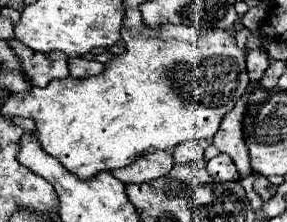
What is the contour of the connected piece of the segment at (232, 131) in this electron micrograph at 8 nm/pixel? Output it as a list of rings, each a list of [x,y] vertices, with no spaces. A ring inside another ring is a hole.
[[[249,87],[249,91],[245,93],[245,97],[239,99],[239,103],[231,109],[231,113],[227,113],[227,117],[223,117],[223,123],[217,131],[217,135],[213,137],[213,145],[229,155],[233,159],[233,163],[237,165],[239,171],[239,181],[247,179],[253,175],[251,167],[249,167],[249,153],[243,141],[243,131],[241,131],[241,119],[243,119],[243,105],[247,103],[247,97],[251,95],[255,87]]]

